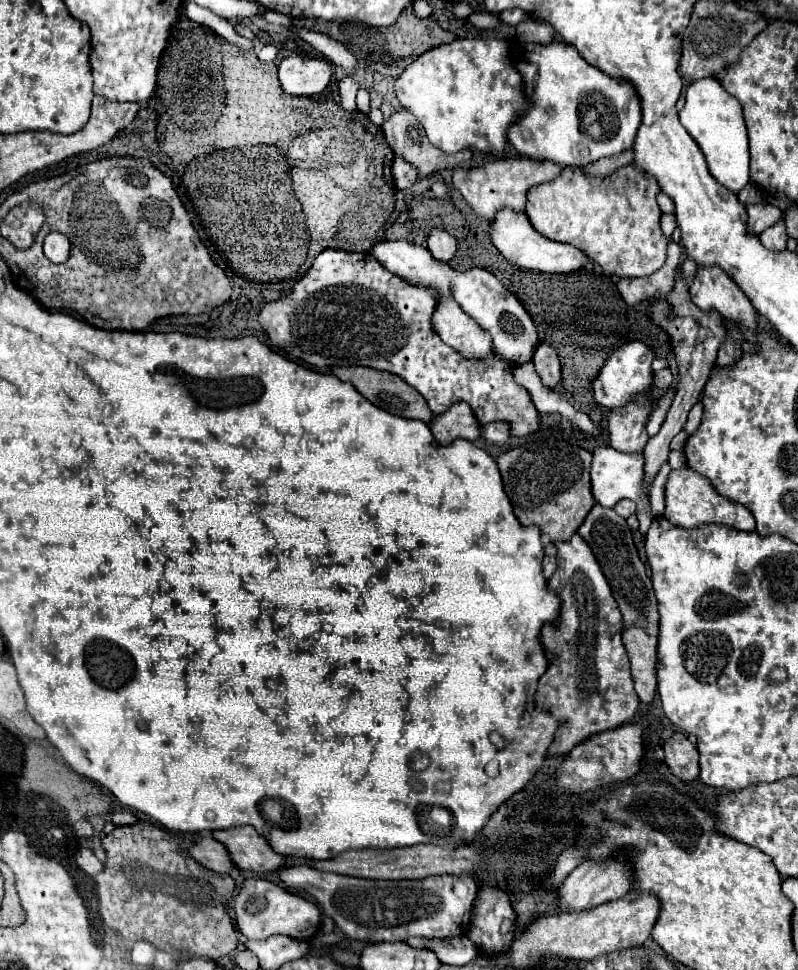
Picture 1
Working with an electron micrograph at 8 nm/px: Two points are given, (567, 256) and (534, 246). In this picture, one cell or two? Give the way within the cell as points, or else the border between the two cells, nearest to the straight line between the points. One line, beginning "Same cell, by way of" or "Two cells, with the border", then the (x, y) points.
Same cell, by way of (559, 263)

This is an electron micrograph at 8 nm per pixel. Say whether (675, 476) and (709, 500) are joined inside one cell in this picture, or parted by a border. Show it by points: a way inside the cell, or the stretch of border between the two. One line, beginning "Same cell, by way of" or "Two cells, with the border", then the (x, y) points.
Same cell, by way of (692, 475)

